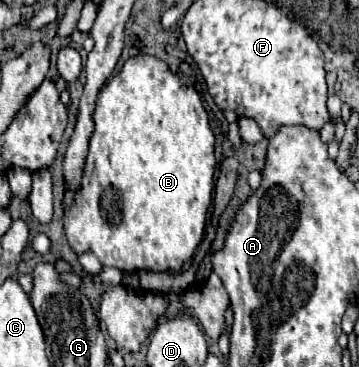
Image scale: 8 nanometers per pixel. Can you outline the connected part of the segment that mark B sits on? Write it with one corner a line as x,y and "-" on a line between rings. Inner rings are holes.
138,54
138,56
128,58
122,66
122,70
104,84
104,88
98,94
92,118
94,118
94,132
90,136
90,146
88,146
88,154
86,154
86,162
84,162
84,170
82,170
80,188
64,194
64,234
68,238
70,248
76,254
92,252
98,256
98,260
104,266
114,266
122,272
142,272
142,270
178,272
184,266
184,262
192,258
196,246
200,244
200,240
204,236
206,210
212,202
212,190
214,190
214,168
216,168
214,134
210,130
208,116
206,116
206,110
202,106
198,92
192,86
184,86
182,80
170,72
170,68
164,60
150,56
150,54

